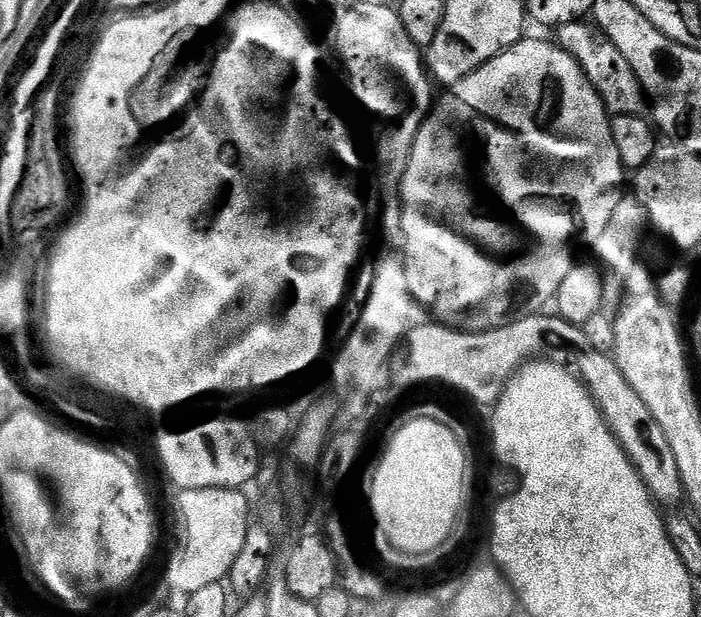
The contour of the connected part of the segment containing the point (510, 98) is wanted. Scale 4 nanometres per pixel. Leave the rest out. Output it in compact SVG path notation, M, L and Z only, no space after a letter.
M522 38L514 46L498 53L493 60L474 70L466 78L447 89L444 97L429 113L427 120L414 138L409 164L401 180L401 220L403 231L402 257L405 264L406 283L411 299L429 308L439 323L470 332L484 332L488 328L500 328L513 319L519 304L544 304L555 297L562 278L570 274L573 261L568 261L568 243L579 232L598 233L609 221L614 206L622 192L616 187L624 180L626 169L618 158L613 135L608 132L610 113L602 98L586 78L582 66L559 43L548 40Z

